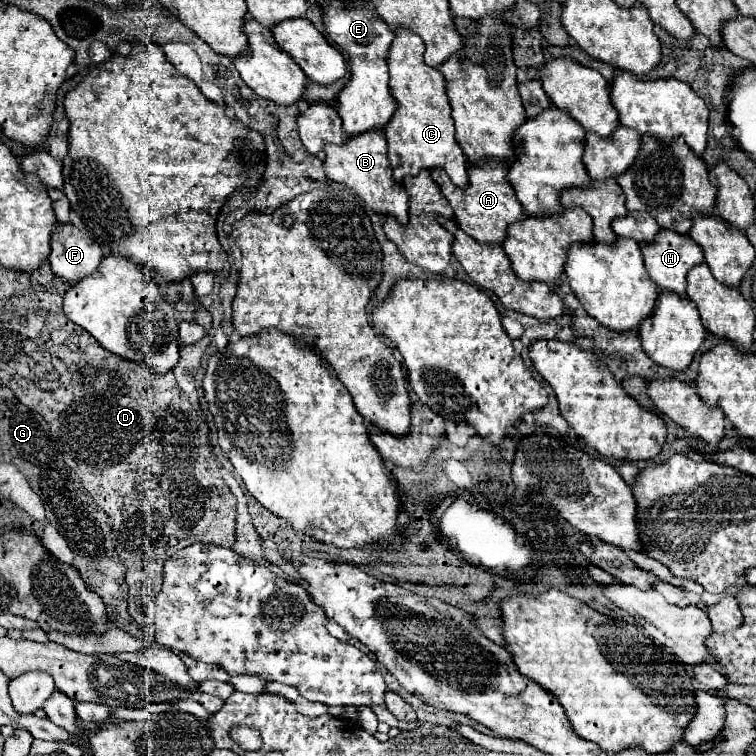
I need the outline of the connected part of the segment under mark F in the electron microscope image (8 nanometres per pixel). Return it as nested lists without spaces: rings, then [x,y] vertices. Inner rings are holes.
[[[57,223],[49,255],[51,269],[57,277],[69,285],[75,285],[77,281],[89,277],[89,273],[95,273],[101,259],[103,251],[87,229]]]

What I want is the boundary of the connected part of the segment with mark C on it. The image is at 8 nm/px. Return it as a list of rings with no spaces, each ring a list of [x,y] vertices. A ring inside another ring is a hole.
[[[397,29],[387,63],[391,73],[389,87],[397,101],[393,121],[389,121],[385,129],[385,137],[389,143],[389,161],[393,165],[393,179],[401,183],[407,175],[439,167],[449,175],[453,185],[465,189],[469,181],[469,163],[459,143],[455,141],[455,125],[451,119],[451,105],[443,81],[445,77],[423,61],[421,37],[407,29]]]

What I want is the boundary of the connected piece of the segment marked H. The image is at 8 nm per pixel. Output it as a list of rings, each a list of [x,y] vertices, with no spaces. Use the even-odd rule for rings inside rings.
[[[661,229],[661,233],[651,243],[643,243],[641,253],[643,253],[643,259],[645,259],[645,269],[647,269],[649,277],[653,279],[653,283],[663,291],[677,293],[679,297],[687,297],[685,295],[685,289],[687,289],[685,277],[687,277],[687,273],[693,267],[705,263],[701,247],[689,235],[681,237],[677,233],[671,233],[669,229]]]

